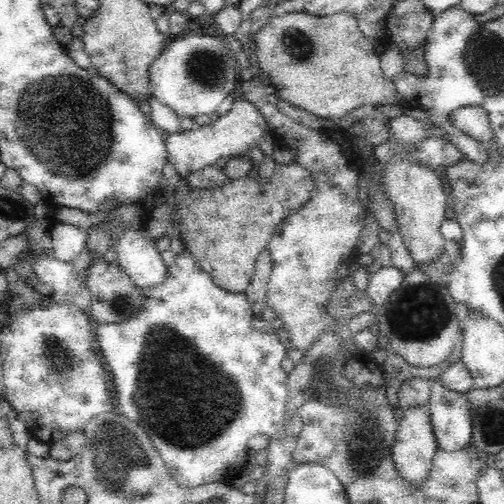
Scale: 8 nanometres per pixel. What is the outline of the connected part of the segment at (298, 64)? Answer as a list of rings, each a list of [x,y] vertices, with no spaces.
[[[307,12],[286,13],[283,16],[272,16],[254,35],[253,59],[261,72],[268,74],[271,84],[276,89],[276,99],[308,110],[320,118],[340,118],[360,106],[400,105],[402,97],[396,90],[392,79],[384,76],[379,55],[370,39],[359,29],[356,17],[346,13],[330,16],[316,16]]]

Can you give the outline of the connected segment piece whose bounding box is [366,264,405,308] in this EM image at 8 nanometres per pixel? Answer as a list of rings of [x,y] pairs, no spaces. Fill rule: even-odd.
[[[394,265],[381,267],[380,270],[369,274],[370,282],[366,292],[372,299],[372,304],[375,308],[386,304],[392,293],[400,287],[404,281],[405,274]]]

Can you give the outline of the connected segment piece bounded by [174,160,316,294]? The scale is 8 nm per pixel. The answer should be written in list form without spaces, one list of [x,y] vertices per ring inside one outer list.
[[[294,160],[289,164],[276,163],[273,175],[269,179],[251,173],[236,180],[226,177],[226,182],[222,186],[192,188],[186,196],[175,202],[174,206],[181,217],[178,227],[181,232],[180,240],[184,243],[185,249],[196,259],[202,271],[206,272],[218,287],[228,292],[244,293],[252,282],[258,256],[260,252],[267,250],[274,229],[288,214],[294,214],[298,208],[308,202],[314,186],[316,183],[310,169],[302,167]]]

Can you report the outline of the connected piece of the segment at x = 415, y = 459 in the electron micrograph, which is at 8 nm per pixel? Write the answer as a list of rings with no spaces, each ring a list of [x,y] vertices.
[[[429,402],[424,406],[400,411],[399,427],[391,448],[391,455],[399,475],[408,482],[420,482],[430,474],[432,458],[439,448],[430,419]]]

